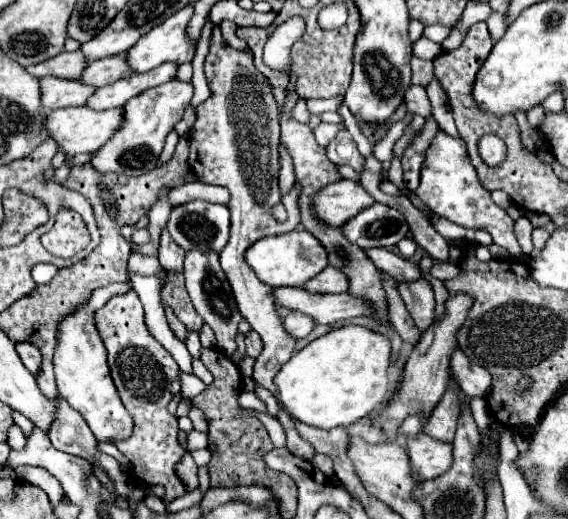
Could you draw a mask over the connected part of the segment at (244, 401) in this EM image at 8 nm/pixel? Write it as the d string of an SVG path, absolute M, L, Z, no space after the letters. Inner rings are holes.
M242 391L242 393L238 395L238 399L240 399L240 407L246 407L246 409L258 409L258 411L266 413L264 403L262 403L252 391Z

